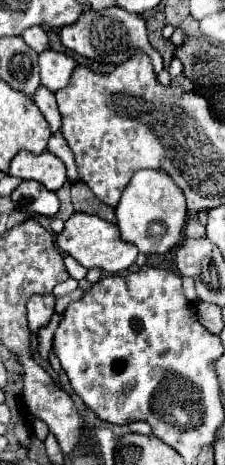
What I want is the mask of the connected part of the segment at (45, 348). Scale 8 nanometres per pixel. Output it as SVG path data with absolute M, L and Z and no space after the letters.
M54 313L52 315L54 319L50 321L50 325L48 327L44 327L44 329L40 329L40 337L38 337L38 349L40 349L40 353L42 353L42 357L44 359L48 359L48 351L50 351L50 347L52 347L52 339L54 339L54 333L56 333L56 329L58 329L58 325L62 323L62 319L64 319L64 313Z

